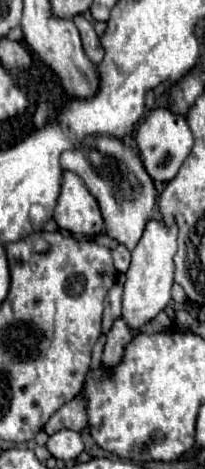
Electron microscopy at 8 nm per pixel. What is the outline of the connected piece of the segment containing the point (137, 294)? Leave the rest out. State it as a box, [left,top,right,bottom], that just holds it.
[123,219,177,331]

